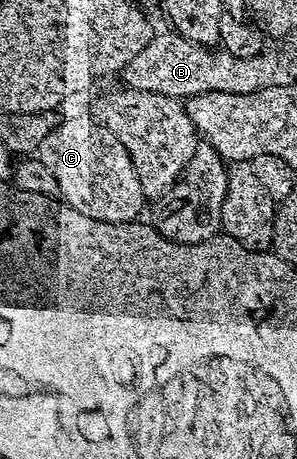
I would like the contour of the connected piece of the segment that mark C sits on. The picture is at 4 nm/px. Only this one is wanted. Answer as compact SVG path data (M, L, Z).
M71 118L60 121L43 140L37 151L37 160L41 168L51 174L58 194L74 213L95 222L136 221L140 217L145 194L140 183L127 171L126 161L119 160L114 151L116 149L88 119Z

